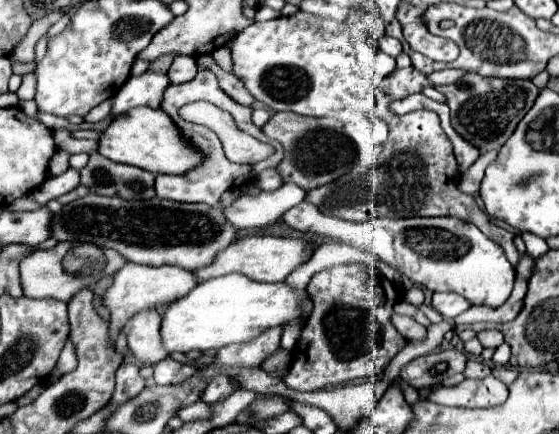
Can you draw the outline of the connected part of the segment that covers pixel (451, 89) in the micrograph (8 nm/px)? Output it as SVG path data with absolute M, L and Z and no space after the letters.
M467 72L461 80L449 86L435 86L451 108L451 126L455 132L479 148L479 152L499 150L507 138L513 134L519 120L533 106L539 88L531 80L503 80L503 78L483 78L475 72Z

